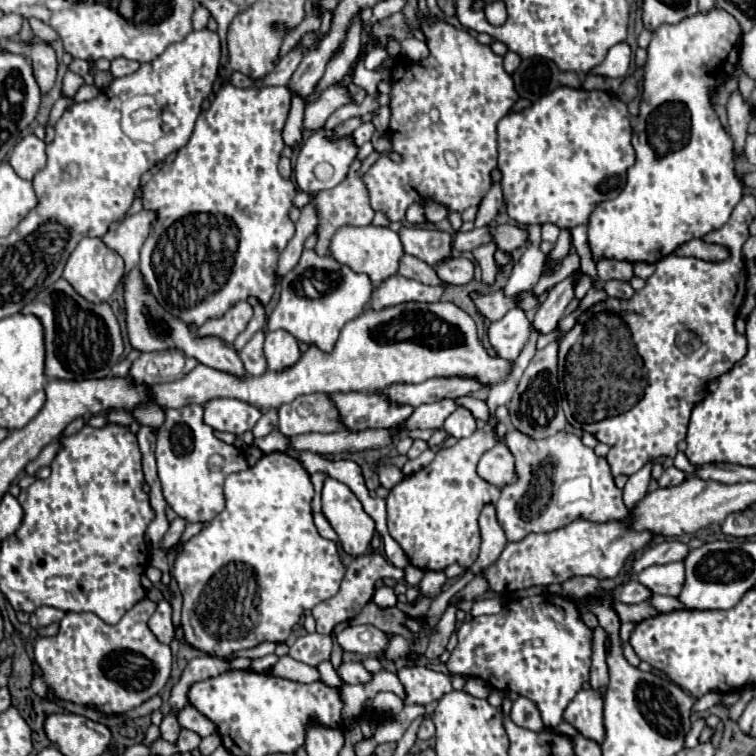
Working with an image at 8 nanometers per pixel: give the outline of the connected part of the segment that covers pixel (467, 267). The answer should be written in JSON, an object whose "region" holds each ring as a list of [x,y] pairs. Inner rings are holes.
{"region":[[[465,257],[449,259],[441,263],[435,271],[443,283],[469,283],[473,279],[473,263]]]}

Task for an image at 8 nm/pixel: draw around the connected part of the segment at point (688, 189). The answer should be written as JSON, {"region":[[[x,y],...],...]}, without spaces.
{"region":[[[715,9],[715,11],[709,11],[707,15],[703,13],[697,13],[693,15],[691,19],[683,19],[681,23],[677,25],[661,25],[657,31],[653,31],[653,41],[647,49],[647,65],[645,65],[645,81],[643,81],[643,99],[641,99],[641,111],[639,111],[639,117],[637,117],[637,123],[633,127],[633,147],[635,147],[635,153],[637,153],[637,161],[635,165],[627,171],[627,185],[625,189],[611,201],[603,201],[593,213],[591,213],[591,219],[589,219],[589,247],[593,251],[593,259],[601,259],[601,257],[607,257],[607,259],[617,259],[617,261],[629,261],[629,263],[635,263],[635,261],[645,261],[645,263],[657,263],[661,261],[663,257],[671,255],[679,245],[691,241],[691,239],[699,239],[703,235],[707,235],[707,231],[713,231],[715,227],[723,227],[723,223],[727,223],[735,203],[739,203],[739,199],[743,197],[743,183],[739,181],[737,173],[735,173],[735,153],[733,153],[733,139],[729,137],[729,133],[723,129],[717,113],[713,111],[711,107],[711,93],[723,83],[723,73],[725,73],[725,79],[735,71],[735,65],[739,61],[739,39],[741,39],[741,27],[737,23],[737,19],[733,15],[729,15],[727,11],[723,9]]]}

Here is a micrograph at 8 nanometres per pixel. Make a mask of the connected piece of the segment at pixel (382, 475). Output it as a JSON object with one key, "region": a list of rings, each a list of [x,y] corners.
{"region":[[[389,465],[387,467],[377,467],[377,471],[379,471],[379,479],[381,479],[385,489],[395,487],[403,479],[403,473],[397,467],[389,467]]]}

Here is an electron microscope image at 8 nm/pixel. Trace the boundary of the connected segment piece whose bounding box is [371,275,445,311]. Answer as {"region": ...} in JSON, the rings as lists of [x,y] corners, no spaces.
{"region":[[[393,275],[391,279],[383,281],[379,287],[375,287],[371,297],[371,309],[379,311],[383,307],[399,305],[405,301],[423,301],[433,303],[439,301],[443,295],[443,285],[425,285],[421,281],[403,279],[401,275]]]}

